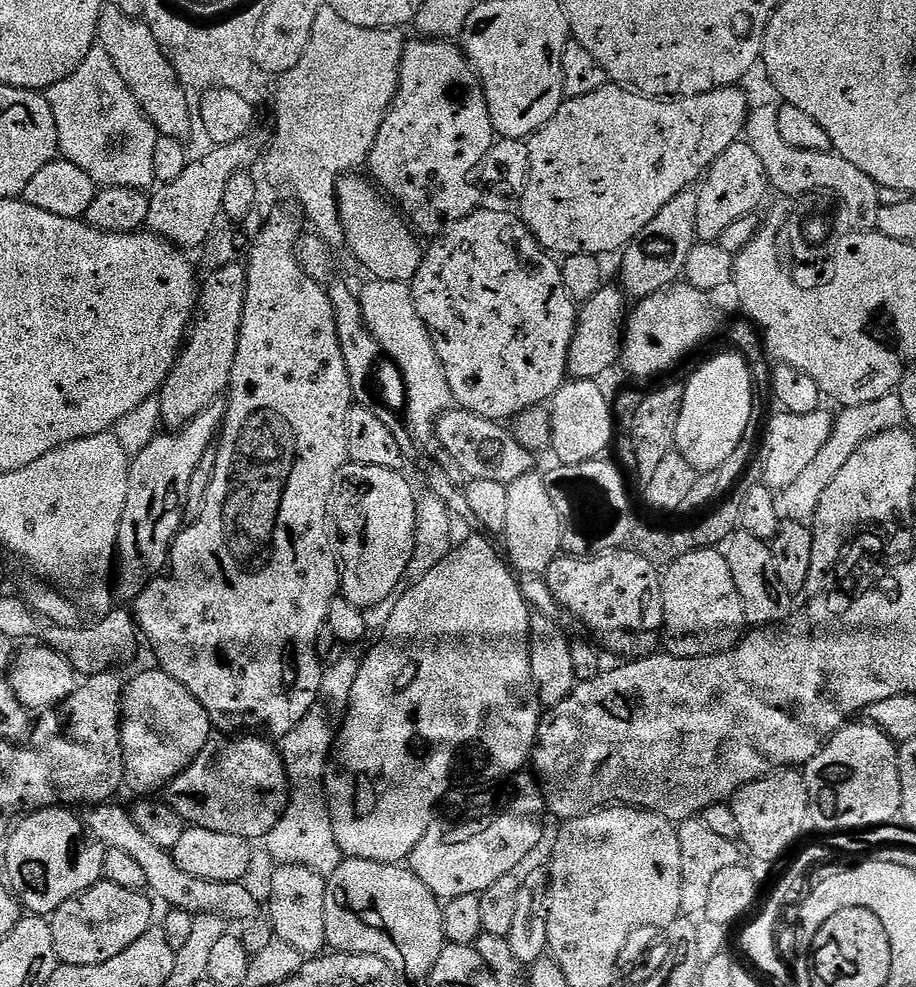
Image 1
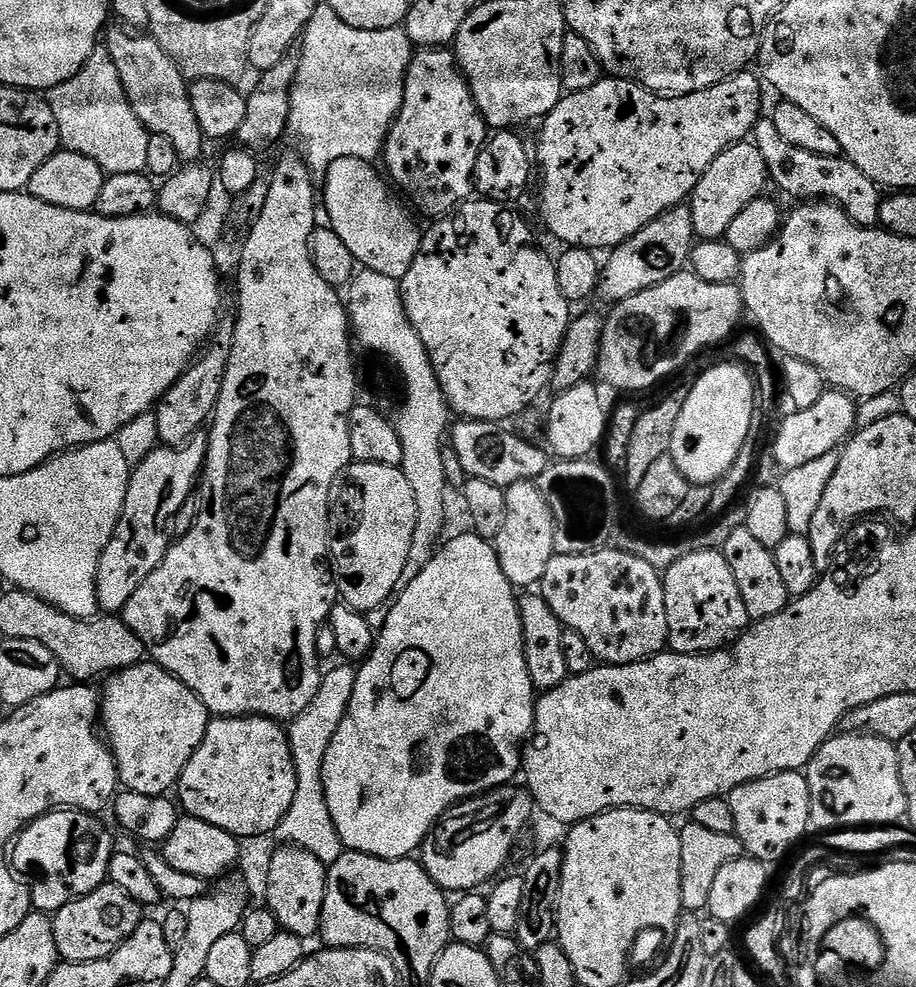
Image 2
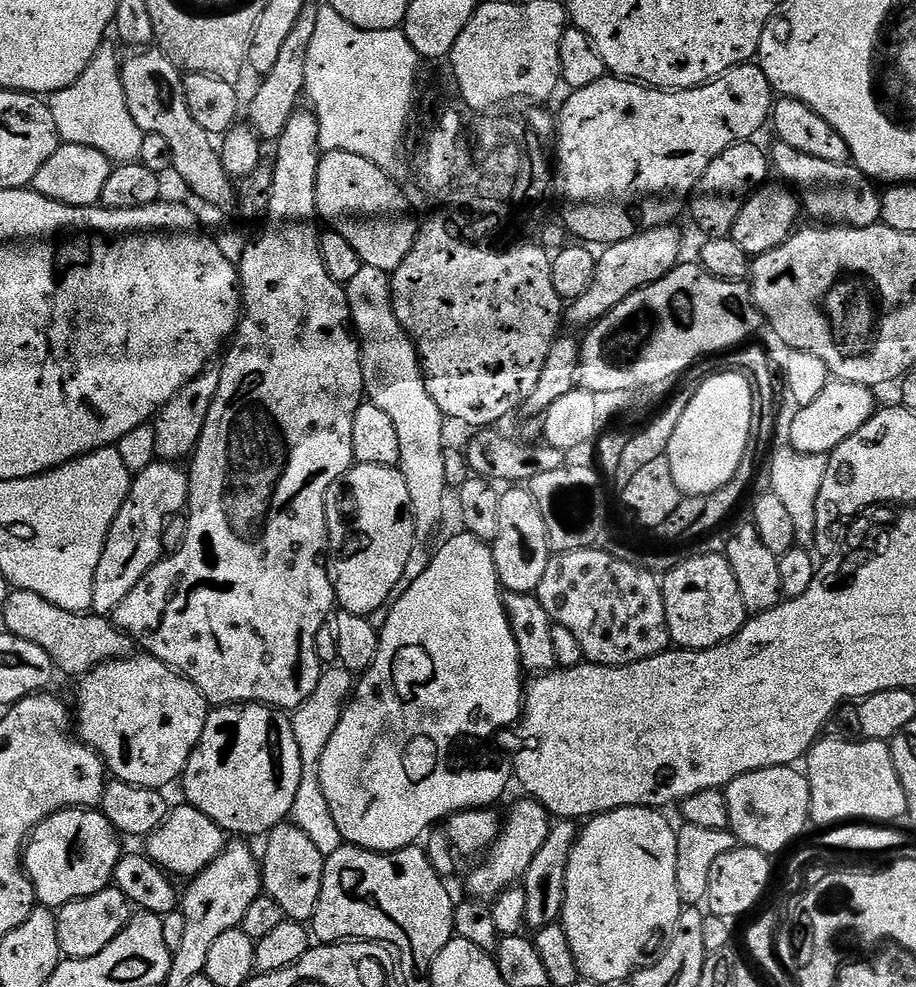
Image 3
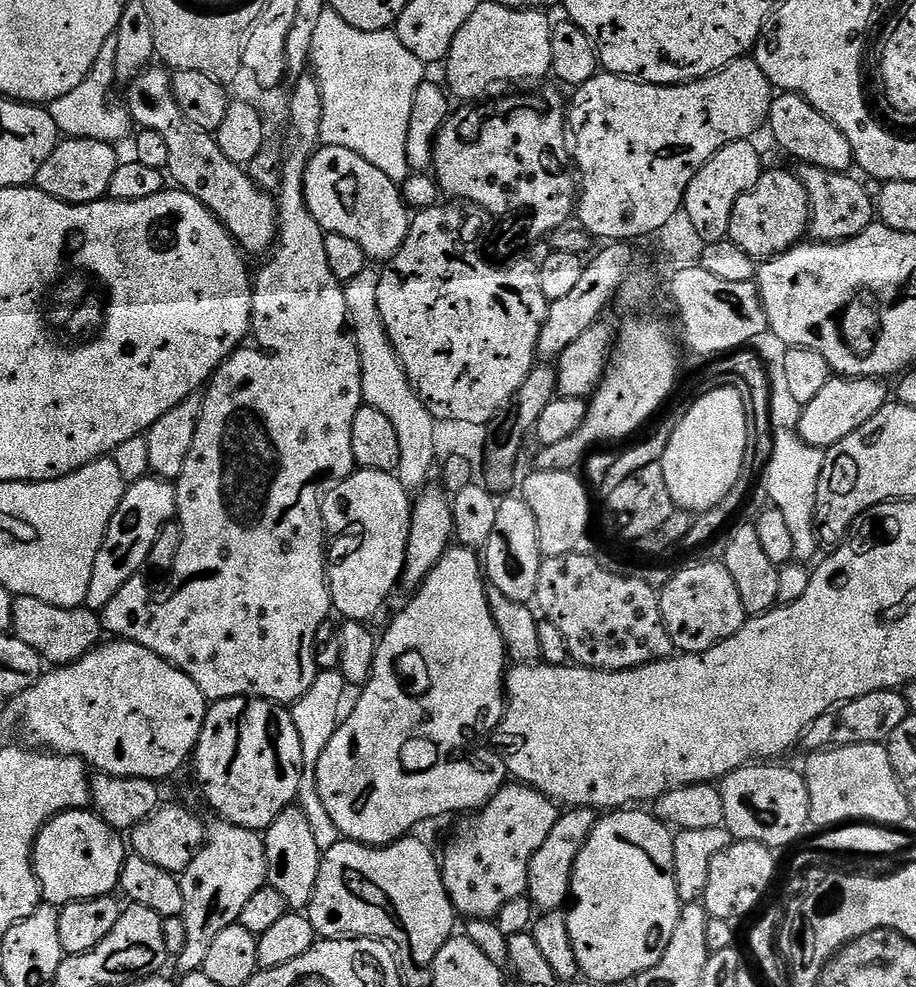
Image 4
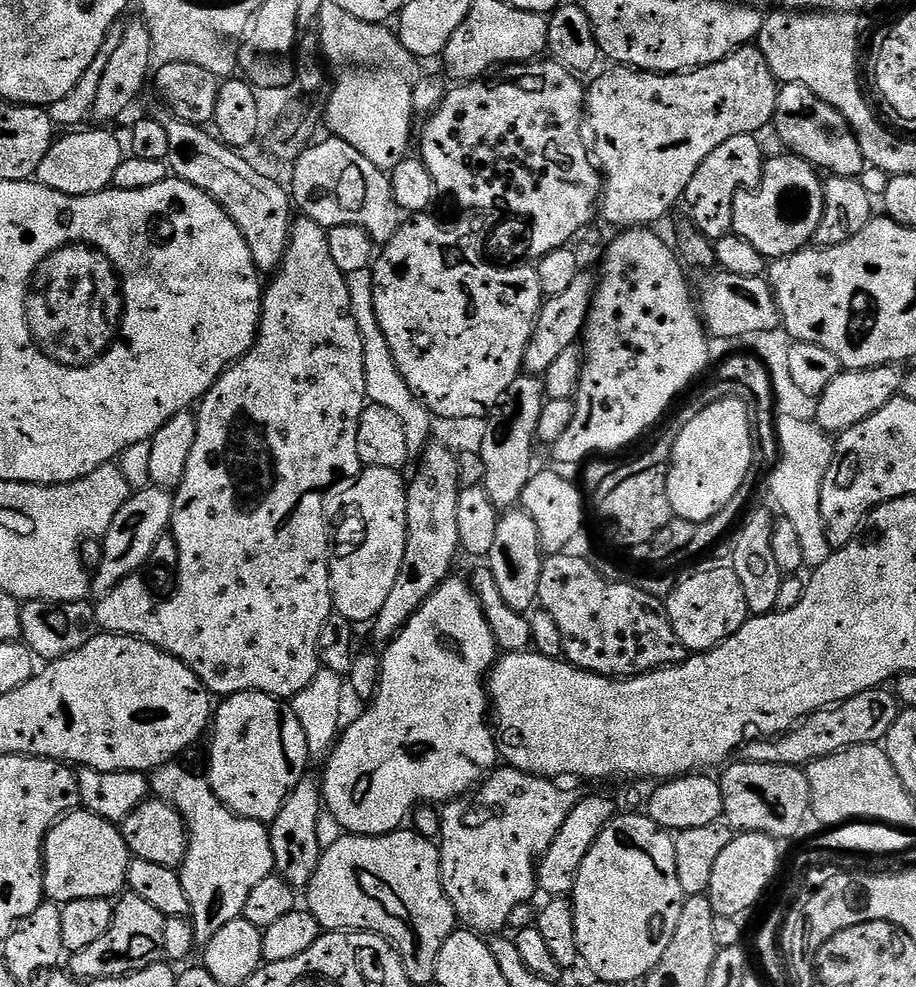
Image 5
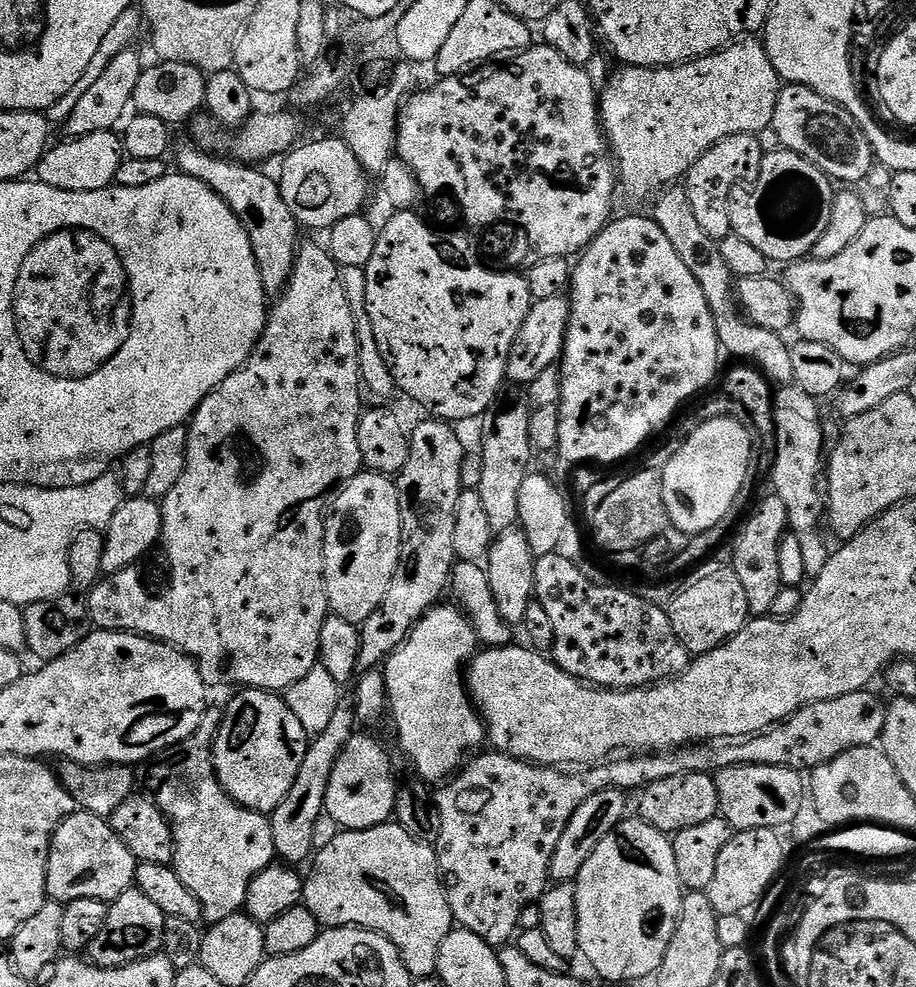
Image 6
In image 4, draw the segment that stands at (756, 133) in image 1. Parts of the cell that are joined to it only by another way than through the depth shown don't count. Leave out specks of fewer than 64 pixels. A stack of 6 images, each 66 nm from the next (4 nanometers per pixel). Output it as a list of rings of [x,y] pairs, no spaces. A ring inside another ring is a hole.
[[[800,164],[798,175],[802,186],[806,186],[806,194],[810,198],[810,206],[812,207],[810,236],[813,241],[849,240],[862,234],[862,230],[866,230],[874,223],[876,205],[873,193],[868,193],[855,180],[855,175],[834,170],[822,170],[818,166],[810,166],[809,164]]]

